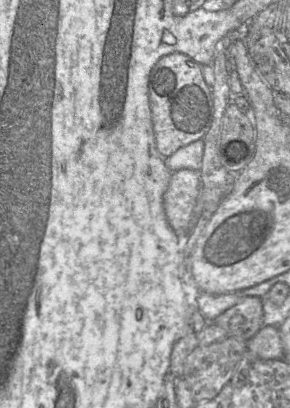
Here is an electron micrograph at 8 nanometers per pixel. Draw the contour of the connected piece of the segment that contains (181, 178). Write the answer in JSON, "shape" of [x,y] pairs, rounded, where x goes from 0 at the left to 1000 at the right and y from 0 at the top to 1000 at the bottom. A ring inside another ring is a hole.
{"shape":[[[628,414],[593,422],[562,475],[562,510],[590,559],[634,588],[693,468],[690,419]]]}

